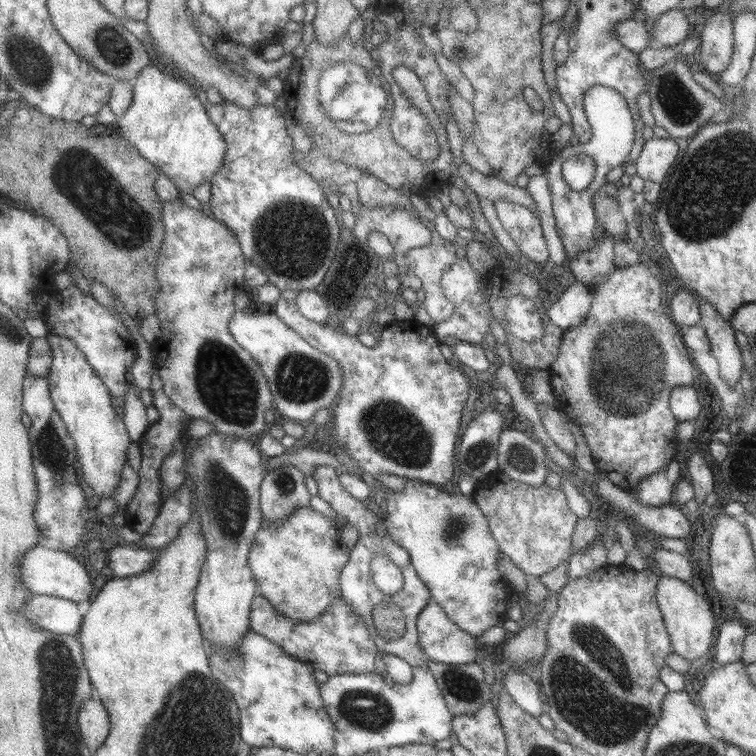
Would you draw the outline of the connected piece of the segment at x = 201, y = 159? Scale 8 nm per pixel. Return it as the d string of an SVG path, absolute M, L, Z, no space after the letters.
M158 63L143 69L134 81L134 99L127 113L118 117L117 124L126 139L140 150L145 158L156 164L162 174L167 175L185 193L194 194L205 182L211 182L213 176L225 165L228 143L219 127L212 121L206 106L197 97L196 87L189 86L184 77L169 73Z

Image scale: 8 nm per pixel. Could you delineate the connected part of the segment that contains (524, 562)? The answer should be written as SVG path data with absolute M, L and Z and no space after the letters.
M499 469L478 482L473 496L487 515L501 550L530 577L549 573L573 556L573 530L578 517L569 508L567 494L557 487L557 482L545 484L543 487L530 486L512 480L511 476Z

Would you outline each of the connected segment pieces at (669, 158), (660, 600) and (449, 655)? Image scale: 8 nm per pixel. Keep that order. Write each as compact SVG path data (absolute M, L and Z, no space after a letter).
M653 137L645 140L637 156L635 170L637 176L644 181L650 180L654 183L661 183L665 174L668 174L673 160L677 158L677 144L670 138Z
M663 574L658 576L655 598L673 653L683 657L688 664L705 654L711 646L711 638L713 638L711 630L715 620L707 598L701 592L691 590L687 582Z
M431 600L419 614L417 628L423 650L435 662L474 664L477 637L461 629L437 601Z

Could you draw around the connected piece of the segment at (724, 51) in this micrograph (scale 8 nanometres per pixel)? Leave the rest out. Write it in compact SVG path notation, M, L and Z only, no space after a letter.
M713 8L700 32L698 46L701 66L716 78L727 68L733 53L733 26L729 13L717 12Z

